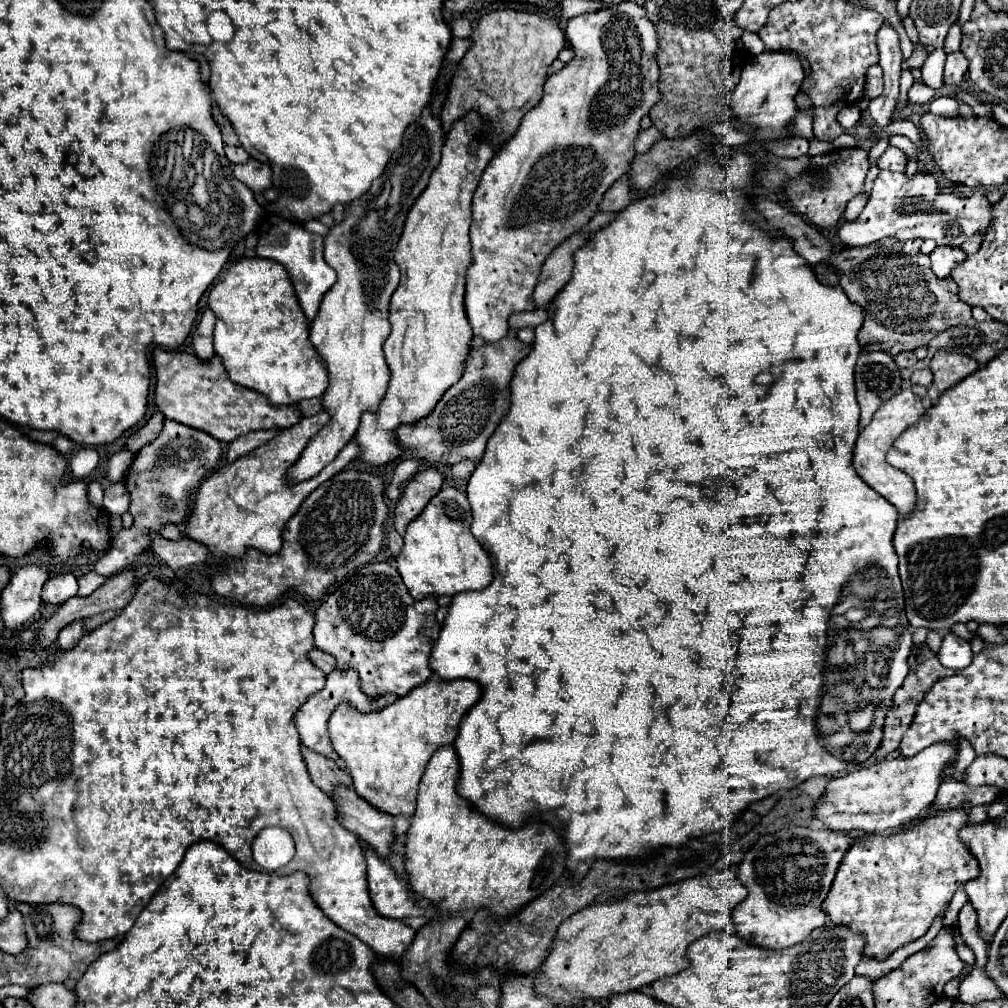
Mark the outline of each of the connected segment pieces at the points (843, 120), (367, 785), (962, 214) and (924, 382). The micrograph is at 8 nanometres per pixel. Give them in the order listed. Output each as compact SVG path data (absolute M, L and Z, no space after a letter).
M848 106L848 108L844 108L840 114L838 114L838 122L848 130L848 128L852 128L856 122L858 122L858 118L860 118L860 108L858 106Z
M432 676L410 694L398 698L378 712L360 712L352 704L340 702L330 720L330 740L346 762L358 796L382 812L396 816L396 836L406 834L416 810L418 784L430 756L444 744L452 744L462 716L480 700L482 690L469 679L442 680Z
M880 170L878 178L874 180L874 190L870 194L870 200L862 214L852 222L842 222L838 230L838 238L846 246L868 246L872 242L878 242L886 236L896 236L898 240L910 240L910 238L932 238L938 246L960 246L966 242L974 232L984 232L990 224L990 202L984 194L974 194L970 198L962 198L956 194L942 194L936 184L936 176L930 170L916 172L912 178L906 176L906 172L892 172L892 170Z
M928 368L924 370L914 370L910 384L918 384L918 386L930 386L932 384L932 372Z

